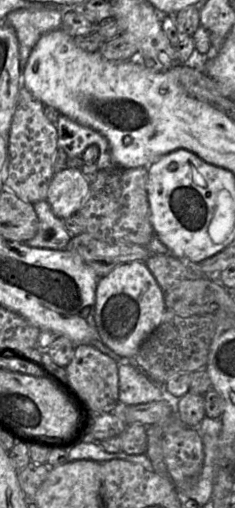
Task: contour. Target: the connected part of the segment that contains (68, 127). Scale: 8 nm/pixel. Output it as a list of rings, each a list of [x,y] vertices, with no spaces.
[[[64,115],[59,117],[56,126],[58,147],[62,148],[69,158],[81,156],[88,146],[95,144],[99,147],[99,157],[95,163],[98,169],[114,167],[110,145],[101,133]]]

